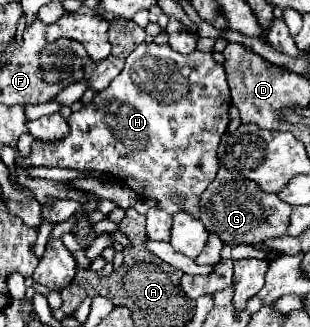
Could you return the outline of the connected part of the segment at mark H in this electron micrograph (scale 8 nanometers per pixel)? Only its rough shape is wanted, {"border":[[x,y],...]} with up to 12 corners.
{"border":[[143,42],[33,140],[199,216],[229,124],[225,68]]}

